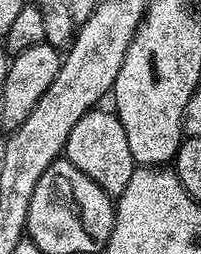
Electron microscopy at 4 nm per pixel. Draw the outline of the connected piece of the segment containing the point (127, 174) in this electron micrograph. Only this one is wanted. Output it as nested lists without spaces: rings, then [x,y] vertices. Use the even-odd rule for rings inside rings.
[[[91,108],[76,125],[73,125],[64,147],[64,154],[74,167],[81,169],[81,173],[89,177],[89,181],[97,181],[97,185],[101,185],[101,189],[105,189],[107,195],[117,197],[125,193],[127,186],[136,178],[137,164],[119,117],[114,112],[103,109]]]

